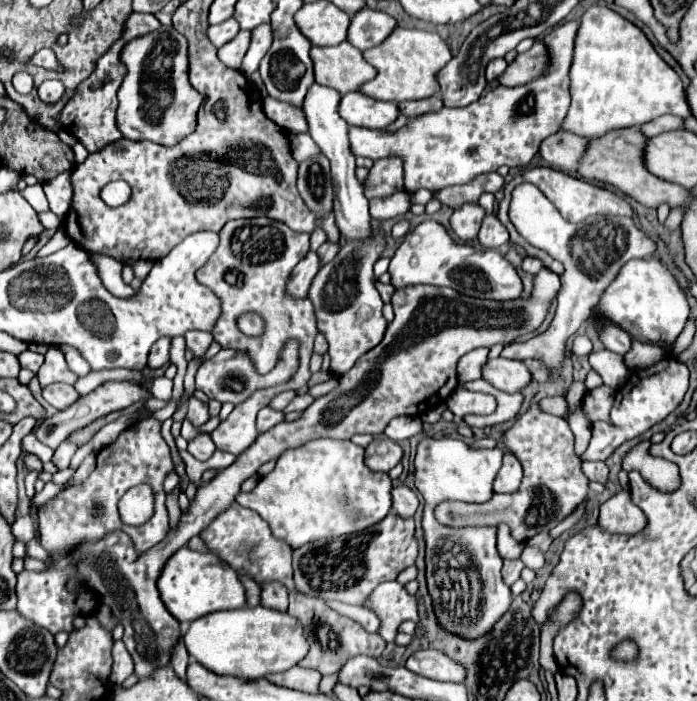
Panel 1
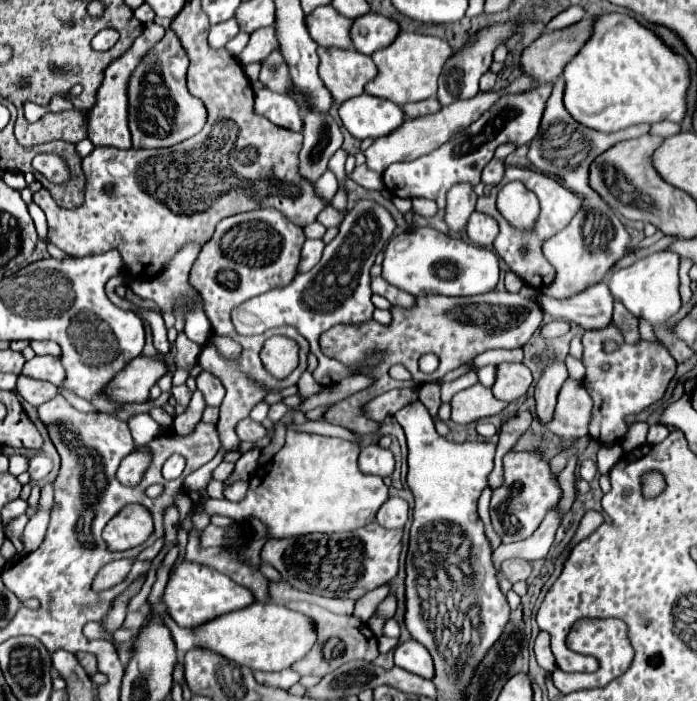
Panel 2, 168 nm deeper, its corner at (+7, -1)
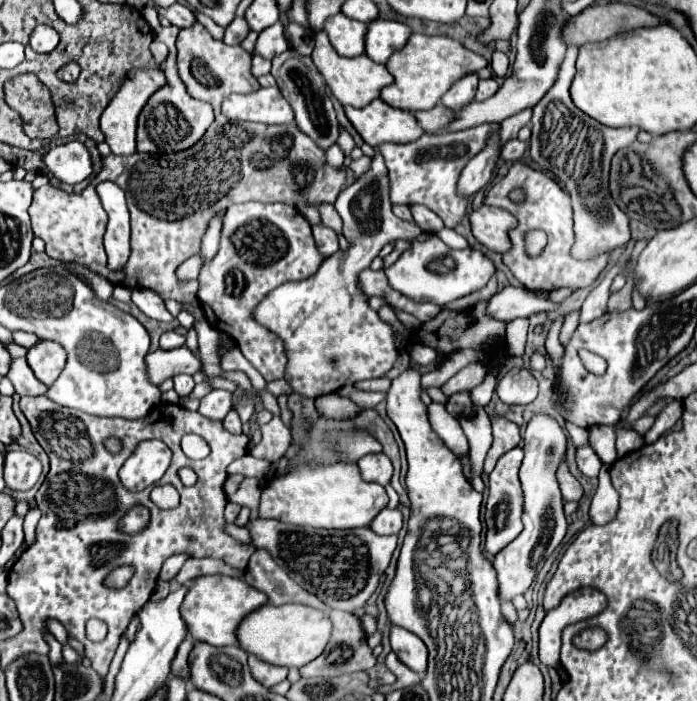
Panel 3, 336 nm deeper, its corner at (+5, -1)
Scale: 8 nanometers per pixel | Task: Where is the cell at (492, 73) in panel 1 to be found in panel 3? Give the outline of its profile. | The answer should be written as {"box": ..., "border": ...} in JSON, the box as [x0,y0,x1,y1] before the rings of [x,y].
{"box":[475,77,499,101],"border":[[[491,77],[491,79],[483,79],[483,81],[479,81],[479,87],[477,87],[477,95],[475,95],[475,99],[477,99],[477,101],[489,99],[491,95],[497,93],[497,89],[499,89],[499,83],[497,83],[493,77]]]}

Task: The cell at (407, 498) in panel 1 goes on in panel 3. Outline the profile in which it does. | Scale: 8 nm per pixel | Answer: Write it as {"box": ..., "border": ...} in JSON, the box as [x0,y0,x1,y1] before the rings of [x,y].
{"box":[371,507,403,535],"border":[[[385,507],[371,523],[371,529],[379,535],[395,535],[403,527],[403,513],[399,509]]]}

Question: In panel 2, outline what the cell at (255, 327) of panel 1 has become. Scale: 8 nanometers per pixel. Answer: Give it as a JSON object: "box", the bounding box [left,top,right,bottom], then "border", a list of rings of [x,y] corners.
{"box":[233,199,395,387],"border":[[[359,199],[355,207],[351,207],[345,213],[337,237],[325,245],[321,261],[311,271],[299,273],[289,285],[267,291],[239,305],[233,311],[235,329],[241,335],[259,335],[265,333],[265,329],[281,325],[295,327],[309,341],[311,353],[319,359],[319,365],[313,371],[315,381],[321,383],[323,387],[335,387],[335,383],[353,375],[353,369],[337,359],[323,355],[319,349],[319,337],[335,323],[357,325],[357,321],[367,321],[373,317],[369,269],[375,263],[375,255],[379,253],[379,249],[383,249],[391,239],[393,231],[395,231],[395,219],[383,205],[371,199]]]}

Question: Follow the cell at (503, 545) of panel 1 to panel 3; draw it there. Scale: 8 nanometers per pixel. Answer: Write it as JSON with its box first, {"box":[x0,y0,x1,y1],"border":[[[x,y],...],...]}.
{"box":[459,406,493,493],"border":[[[479,406],[473,407],[471,416],[462,417],[459,421],[468,439],[470,460],[475,469],[475,477],[471,479],[471,483],[479,493],[483,493],[485,483],[479,475],[493,440],[491,422],[484,408]]]}

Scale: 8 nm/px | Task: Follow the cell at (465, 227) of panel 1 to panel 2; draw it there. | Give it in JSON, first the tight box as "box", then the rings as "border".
{"box":[445,183,477,231],"border":[[[457,183],[451,187],[451,191],[447,191],[445,221],[449,229],[453,231],[465,229],[469,215],[475,211],[475,201],[477,201],[477,195],[471,183]]]}

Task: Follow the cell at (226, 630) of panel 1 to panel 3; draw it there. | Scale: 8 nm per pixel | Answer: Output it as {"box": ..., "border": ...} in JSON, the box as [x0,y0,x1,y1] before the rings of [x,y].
{"box":[237,605,331,667],"border":[[[271,605],[251,611],[237,627],[237,643],[239,647],[255,655],[257,659],[281,667],[303,667],[315,657],[319,657],[329,641],[331,621],[325,611],[307,607],[307,605]]]}

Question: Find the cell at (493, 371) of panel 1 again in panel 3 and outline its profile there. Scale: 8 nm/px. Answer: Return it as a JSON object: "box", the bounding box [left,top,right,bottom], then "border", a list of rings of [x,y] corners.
{"box":[497,367,537,405],"border":[[[513,367],[501,377],[497,395],[507,405],[527,405],[537,397],[537,379],[529,369]]]}

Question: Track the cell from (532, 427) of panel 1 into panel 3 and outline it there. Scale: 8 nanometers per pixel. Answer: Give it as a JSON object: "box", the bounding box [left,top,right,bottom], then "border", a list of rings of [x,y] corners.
{"box":[485,447,523,555],"border":[[[515,447],[497,461],[497,467],[489,475],[489,497],[487,497],[487,511],[485,511],[485,523],[487,523],[485,551],[487,555],[497,555],[523,531],[523,523],[521,523],[523,491],[521,491],[521,481],[519,481],[521,463],[523,463],[523,449]]]}

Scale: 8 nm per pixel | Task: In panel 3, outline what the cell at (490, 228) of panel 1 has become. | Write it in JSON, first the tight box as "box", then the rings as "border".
{"box":[469,205,517,253],"border":[[[483,205],[469,213],[469,221],[475,239],[487,249],[505,253],[511,247],[509,231],[517,227],[517,219],[511,213]]]}

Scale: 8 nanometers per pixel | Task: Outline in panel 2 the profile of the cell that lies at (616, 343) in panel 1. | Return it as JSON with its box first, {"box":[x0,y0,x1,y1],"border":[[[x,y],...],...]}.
{"box":[535,283,613,329],"border":[[[595,283],[567,299],[555,299],[539,291],[535,297],[539,309],[551,317],[561,317],[577,323],[581,329],[599,329],[611,323],[613,295],[607,283]]]}

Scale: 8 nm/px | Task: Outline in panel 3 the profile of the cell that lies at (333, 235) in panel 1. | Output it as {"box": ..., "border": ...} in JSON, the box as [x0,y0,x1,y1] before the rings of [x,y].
{"box":[325,145,343,167],"border":[[[333,145],[333,147],[329,147],[327,151],[325,151],[325,161],[331,165],[331,167],[341,167],[343,165],[343,153],[341,153],[341,149],[337,147],[337,145]]]}

